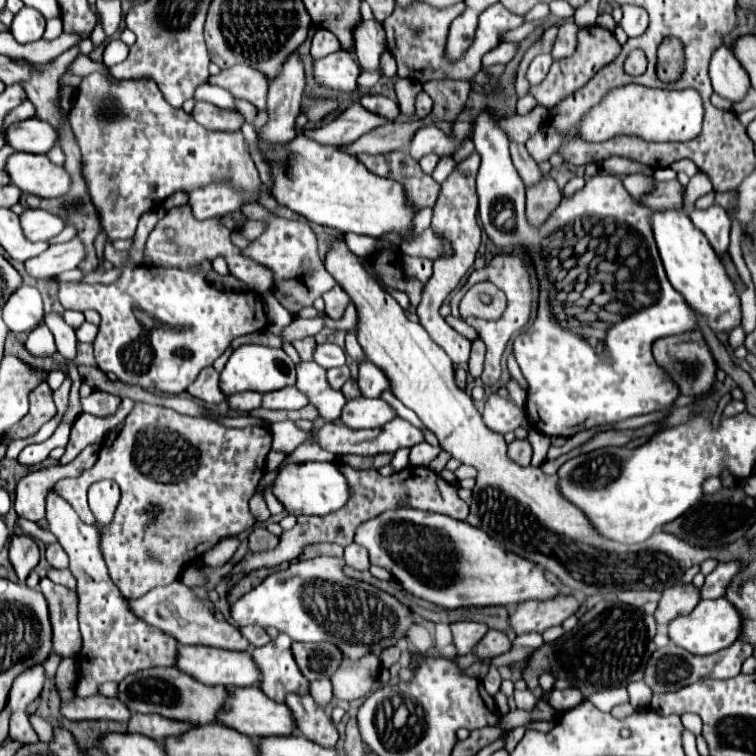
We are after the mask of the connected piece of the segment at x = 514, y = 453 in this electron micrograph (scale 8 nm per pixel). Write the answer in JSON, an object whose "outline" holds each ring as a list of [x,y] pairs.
{"outline":[[[513,440],[507,448],[507,456],[519,466],[531,464],[531,444],[527,440]]]}

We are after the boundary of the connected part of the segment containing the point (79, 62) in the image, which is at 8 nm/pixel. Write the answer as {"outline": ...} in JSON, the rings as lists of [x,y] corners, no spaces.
{"outline":[[[79,54],[79,56],[67,66],[67,72],[69,72],[69,74],[75,74],[75,76],[87,76],[87,74],[91,74],[91,72],[95,72],[95,70],[107,70],[107,68],[105,68],[103,64],[91,62],[89,56],[85,56],[85,54]]]}

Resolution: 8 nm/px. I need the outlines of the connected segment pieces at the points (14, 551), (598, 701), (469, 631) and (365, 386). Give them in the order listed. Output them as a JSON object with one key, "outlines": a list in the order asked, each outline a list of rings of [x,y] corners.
{"outlines":[[[[15,534],[9,548],[9,560],[17,572],[19,582],[25,582],[29,572],[39,564],[39,546],[33,538],[25,534]]],[[[609,688],[609,690],[601,690],[593,696],[589,696],[587,700],[593,702],[599,710],[609,712],[613,706],[629,702],[629,694],[627,694],[625,688]]],[[[455,622],[455,624],[451,624],[453,644],[457,646],[459,654],[473,652],[473,648],[485,636],[487,630],[489,628],[485,624],[477,624],[477,622]]],[[[369,360],[359,366],[357,386],[359,386],[359,392],[363,398],[379,398],[383,390],[389,390],[387,376]]]]}

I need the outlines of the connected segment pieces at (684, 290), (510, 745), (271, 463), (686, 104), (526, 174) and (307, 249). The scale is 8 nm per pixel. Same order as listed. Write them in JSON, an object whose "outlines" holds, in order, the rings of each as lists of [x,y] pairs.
{"outlines":[[[[667,210],[653,214],[653,232],[655,242],[667,272],[671,286],[683,296],[687,306],[707,320],[707,326],[713,332],[729,334],[733,328],[741,324],[741,302],[735,290],[735,284],[727,276],[721,258],[715,254],[707,238],[693,226],[687,214]]],[[[517,726],[517,728],[513,728],[513,732],[511,730],[505,730],[503,732],[503,742],[505,742],[505,750],[509,752],[509,750],[513,750],[515,746],[517,746],[517,742],[523,738],[523,732],[525,732],[525,728],[523,726]]],[[[271,450],[266,457],[266,469],[268,472],[277,469],[284,460],[287,460],[289,454],[285,452],[277,452],[277,450]]],[[[637,84],[623,86],[619,90],[611,90],[611,94],[607,94],[603,98],[603,102],[593,106],[583,116],[583,122],[579,126],[579,136],[589,142],[603,142],[617,134],[639,136],[647,142],[685,142],[685,140],[695,138],[701,130],[701,122],[703,122],[703,106],[701,104],[703,102],[701,102],[697,90],[653,90],[653,88],[637,86]]],[[[509,142],[509,148],[511,148],[511,158],[513,158],[513,164],[517,168],[517,172],[521,174],[525,186],[531,186],[539,180],[541,172],[537,168],[537,162],[531,158],[531,154],[527,152],[525,144],[519,144],[519,142]]],[[[245,202],[241,206],[241,212],[249,218],[249,220],[261,220],[265,222],[265,232],[253,240],[243,252],[245,258],[251,258],[253,262],[269,268],[273,272],[273,292],[275,298],[293,314],[297,316],[297,312],[305,306],[311,306],[319,296],[323,296],[325,292],[329,292],[337,282],[331,278],[331,274],[327,274],[327,270],[323,268],[323,262],[319,258],[319,250],[317,250],[317,236],[311,230],[309,224],[299,222],[299,220],[287,220],[281,216],[275,216],[273,212],[269,212],[267,208],[263,208],[259,202]]]]}

